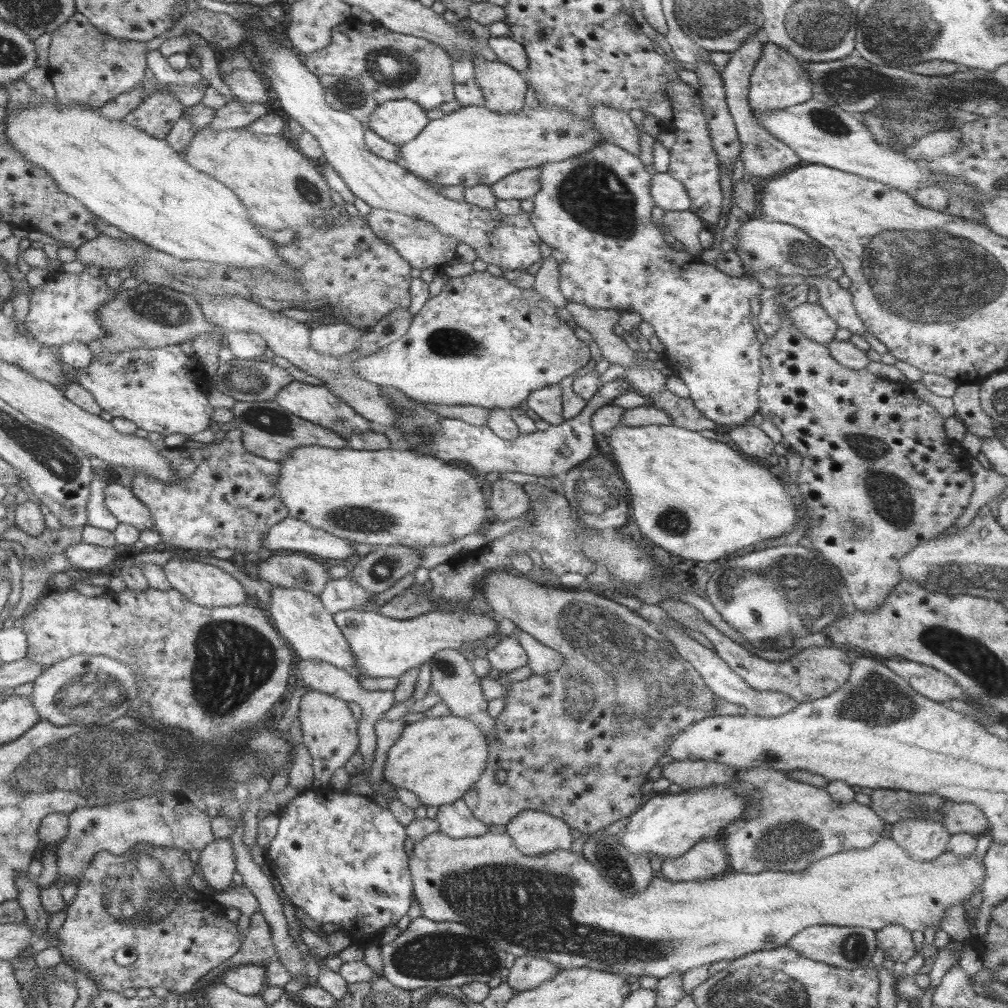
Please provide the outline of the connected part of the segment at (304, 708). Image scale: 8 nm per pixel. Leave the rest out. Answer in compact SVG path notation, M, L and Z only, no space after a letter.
M305 687L305 694L302 696L299 703L298 718L301 722L301 729L303 732L304 742L303 744L310 753L313 764L313 789L320 789L329 784L329 779L334 774L337 768L344 767L344 764L348 761L350 756L354 754L359 748L359 734L357 733L361 722L352 715L352 711L348 707L348 702L340 700L335 696L324 694L310 688Z

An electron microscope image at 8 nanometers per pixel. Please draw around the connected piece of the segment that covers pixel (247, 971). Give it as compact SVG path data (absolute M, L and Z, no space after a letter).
M254 964L229 969L217 982L244 995L259 995L266 989L265 968Z

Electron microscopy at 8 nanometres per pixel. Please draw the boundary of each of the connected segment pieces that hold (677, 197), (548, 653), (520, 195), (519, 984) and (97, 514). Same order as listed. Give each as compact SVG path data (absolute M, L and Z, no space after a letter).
M667 172L651 176L650 196L655 206L666 211L682 211L691 208L691 198L685 192L683 182Z
M517 627L513 636L527 652L527 666L534 675L556 672L563 665L564 658L559 652L540 643L539 640L536 640L522 629Z
M524 168L521 171L511 172L491 185L496 198L502 200L524 200L533 197L540 190L540 168Z
M531 955L516 958L514 966L509 970L506 983L518 992L538 988L540 984L546 983L546 980L554 980L554 976L560 972L550 960L534 958Z
M100 476L93 477L90 486L90 498L86 504L88 525L114 533L120 523L104 504L106 484Z

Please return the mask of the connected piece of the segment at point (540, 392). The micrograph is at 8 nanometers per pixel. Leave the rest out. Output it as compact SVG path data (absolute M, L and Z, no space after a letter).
M551 384L534 390L527 398L525 406L525 408L534 410L542 420L546 420L551 425L562 424L565 421L562 407L561 386L559 384Z

